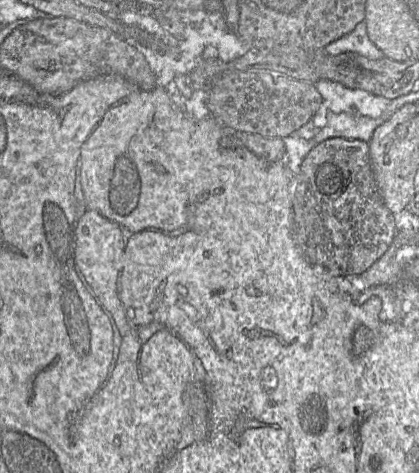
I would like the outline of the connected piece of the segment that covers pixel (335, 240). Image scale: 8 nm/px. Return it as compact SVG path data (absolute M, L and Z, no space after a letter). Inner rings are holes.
M330 138L316 145L300 166L293 202L293 238L302 256L334 276L358 277L392 244L396 216L384 204L374 179L369 144Z

